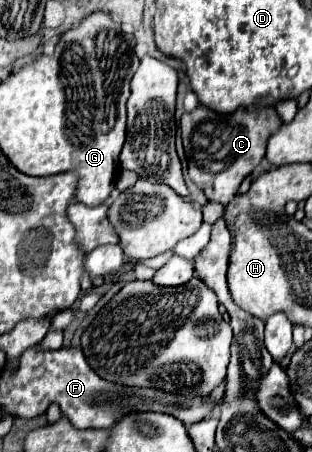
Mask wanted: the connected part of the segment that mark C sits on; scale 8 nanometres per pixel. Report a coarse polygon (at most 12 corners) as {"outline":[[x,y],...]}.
{"outline":[[273,107],[181,117],[191,181],[227,205],[281,125]]}

